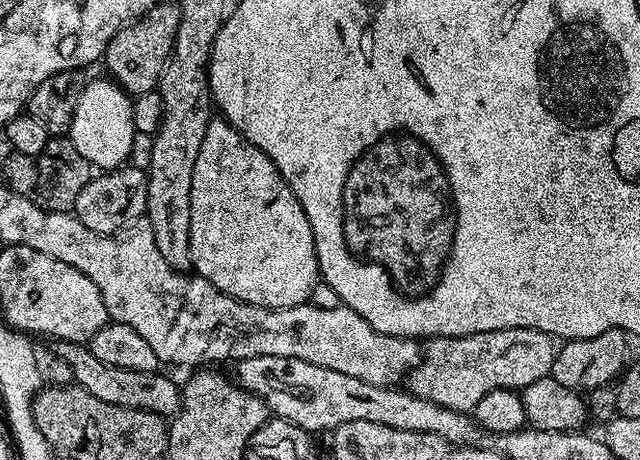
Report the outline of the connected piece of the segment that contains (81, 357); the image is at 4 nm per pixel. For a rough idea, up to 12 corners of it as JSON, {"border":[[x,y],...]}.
{"border":[[53,341],[75,385],[105,404],[180,410],[181,387],[164,372],[102,364],[82,342]]}

